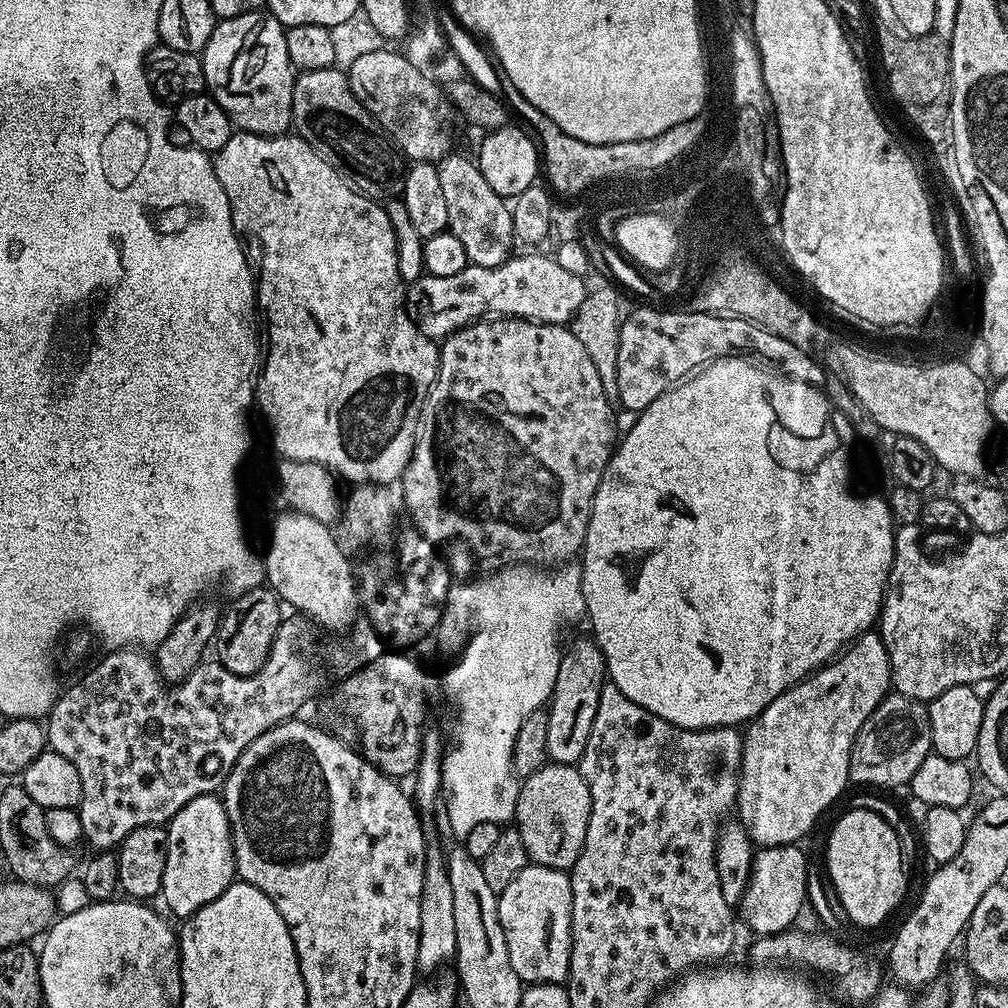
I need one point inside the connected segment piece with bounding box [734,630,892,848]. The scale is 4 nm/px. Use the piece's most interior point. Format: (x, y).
(794, 765)

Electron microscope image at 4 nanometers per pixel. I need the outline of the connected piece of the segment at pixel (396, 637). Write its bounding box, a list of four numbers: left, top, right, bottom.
[358,526,454,650]

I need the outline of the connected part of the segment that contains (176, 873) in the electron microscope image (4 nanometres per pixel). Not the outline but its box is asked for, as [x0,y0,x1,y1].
[162,795,237,918]

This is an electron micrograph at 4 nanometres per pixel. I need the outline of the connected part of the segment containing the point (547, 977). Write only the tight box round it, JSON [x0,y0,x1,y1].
[498,863,572,985]

